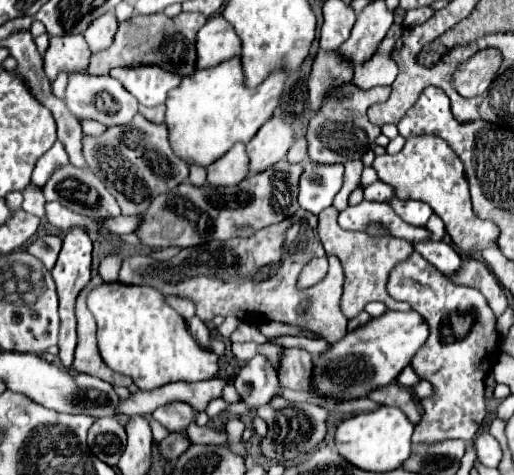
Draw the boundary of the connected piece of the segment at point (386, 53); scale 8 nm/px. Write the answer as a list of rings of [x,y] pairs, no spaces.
[[[393,23],[387,35],[383,37],[383,41],[377,45],[377,51],[373,53],[373,57],[355,65],[355,77],[353,77],[355,85],[369,89],[375,85],[391,85],[395,81],[397,63],[393,61],[391,51],[401,33],[403,33],[403,27]]]

